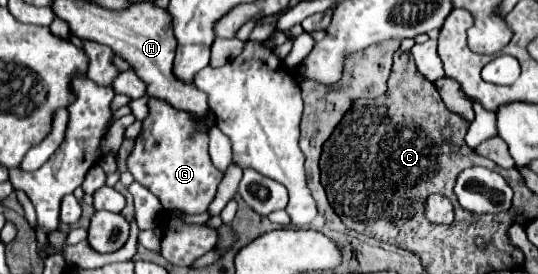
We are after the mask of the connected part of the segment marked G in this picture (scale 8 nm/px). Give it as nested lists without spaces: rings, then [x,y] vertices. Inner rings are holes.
[[[150,98],[150,114],[142,122],[142,134],[128,158],[128,170],[136,182],[146,186],[166,210],[178,208],[188,214],[202,214],[216,196],[222,180],[208,156],[208,134],[200,132],[200,124],[186,112],[170,108],[164,100]]]

